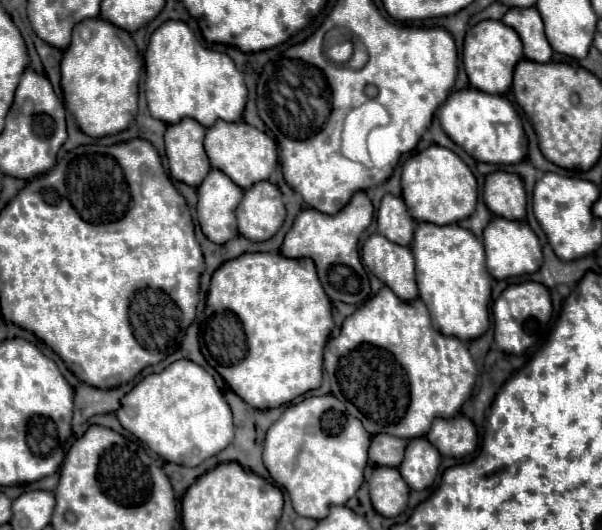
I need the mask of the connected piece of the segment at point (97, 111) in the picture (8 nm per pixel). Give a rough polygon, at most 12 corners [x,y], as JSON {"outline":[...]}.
{"outline":[[74,25],[60,63],[66,109],[86,135],[138,111],[142,61],[128,31]]}

